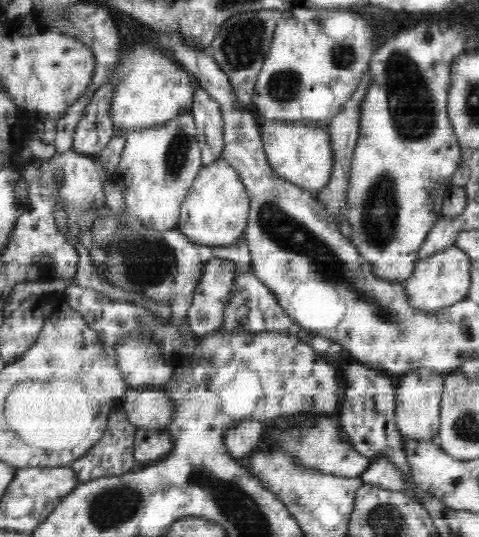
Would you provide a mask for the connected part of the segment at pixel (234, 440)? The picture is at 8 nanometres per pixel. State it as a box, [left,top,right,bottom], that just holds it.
[224,418,265,462]

